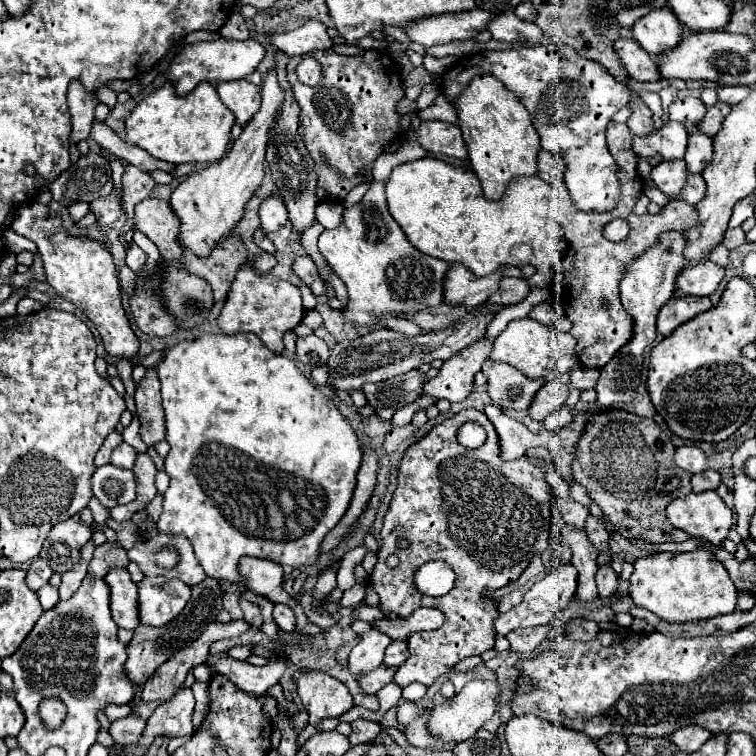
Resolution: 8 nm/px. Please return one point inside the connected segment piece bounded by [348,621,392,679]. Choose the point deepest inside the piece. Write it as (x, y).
(368, 654)

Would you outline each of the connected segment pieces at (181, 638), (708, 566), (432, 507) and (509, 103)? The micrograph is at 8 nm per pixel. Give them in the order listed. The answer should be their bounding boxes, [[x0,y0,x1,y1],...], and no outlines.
[[126,577,222,685],[630,549,738,623],[368,409,550,689],[456,75,540,201]]

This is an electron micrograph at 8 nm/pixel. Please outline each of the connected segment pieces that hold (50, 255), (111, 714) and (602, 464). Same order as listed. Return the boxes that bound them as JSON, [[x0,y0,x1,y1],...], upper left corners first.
[[10,201,138,361],[104,705,132,721],[572,409,692,543]]

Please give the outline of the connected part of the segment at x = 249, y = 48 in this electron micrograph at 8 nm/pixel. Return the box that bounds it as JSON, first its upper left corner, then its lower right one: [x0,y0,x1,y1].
[166,37,266,95]

